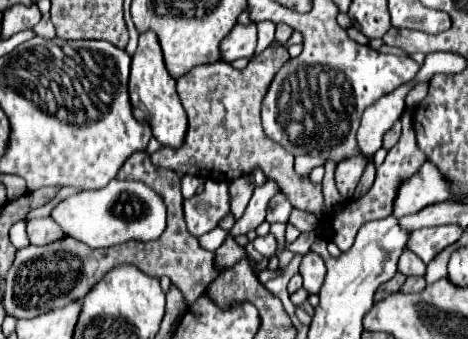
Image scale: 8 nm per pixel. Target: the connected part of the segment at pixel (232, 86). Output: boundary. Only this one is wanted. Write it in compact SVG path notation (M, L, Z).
M280 44L278 48L268 48L264 50L260 56L252 58L250 64L244 70L234 70L230 64L222 64L222 62L214 62L214 64L204 64L204 66L196 66L190 72L186 72L184 76L178 78L178 96L184 104L184 110L188 114L188 130L186 130L186 138L184 144L180 148L168 148L162 146L160 150L156 150L150 160L154 166L162 166L162 168L170 168L178 174L192 174L204 180L226 180L232 182L240 176L250 174L256 166L260 166L266 174L266 178L276 180L280 186L280 192L290 200L292 206L314 214L318 220L324 220L328 216L326 208L324 208L324 198L322 198L322 188L320 184L312 184L306 178L300 178L294 172L294 156L284 150L280 144L276 144L274 140L270 140L264 130L262 130L262 120L260 120L260 104L262 98L274 78L274 74L288 62L288 48L286 44Z

